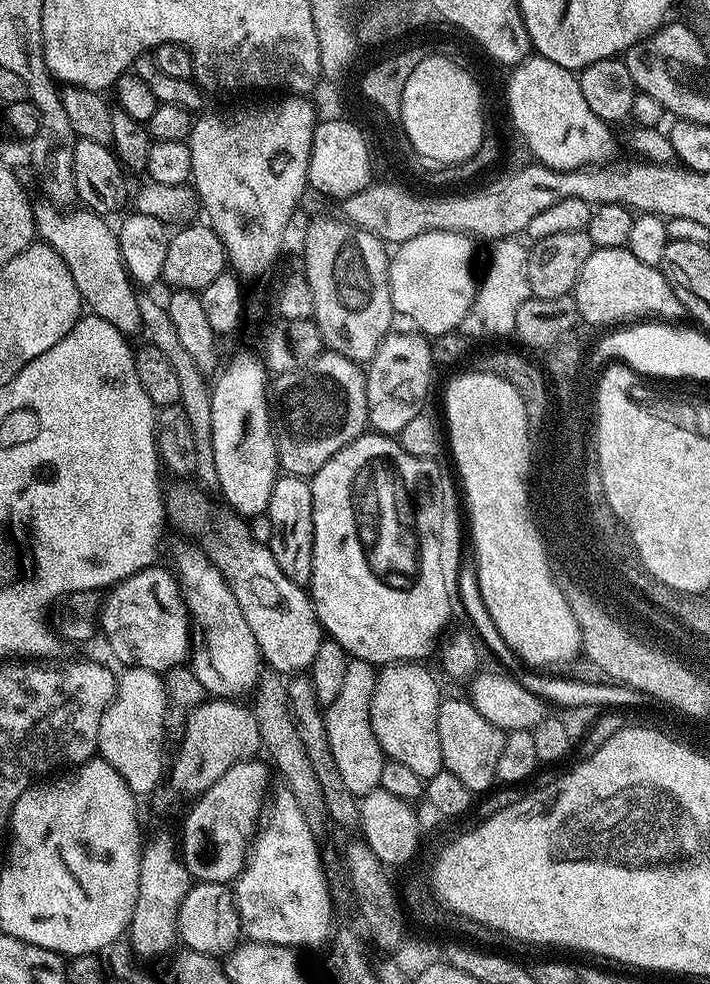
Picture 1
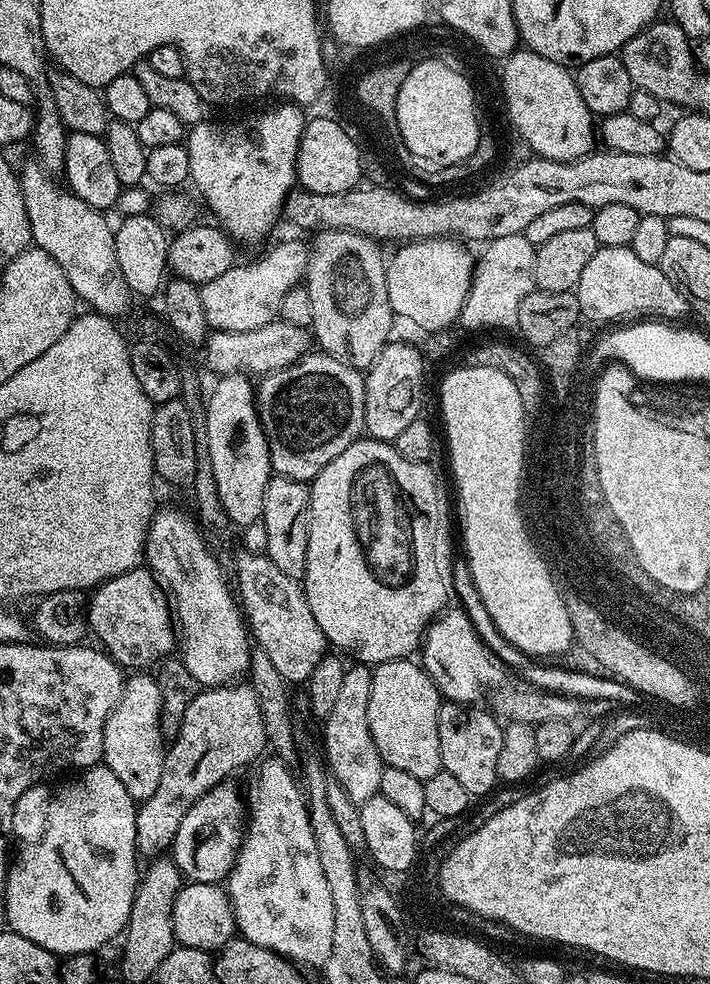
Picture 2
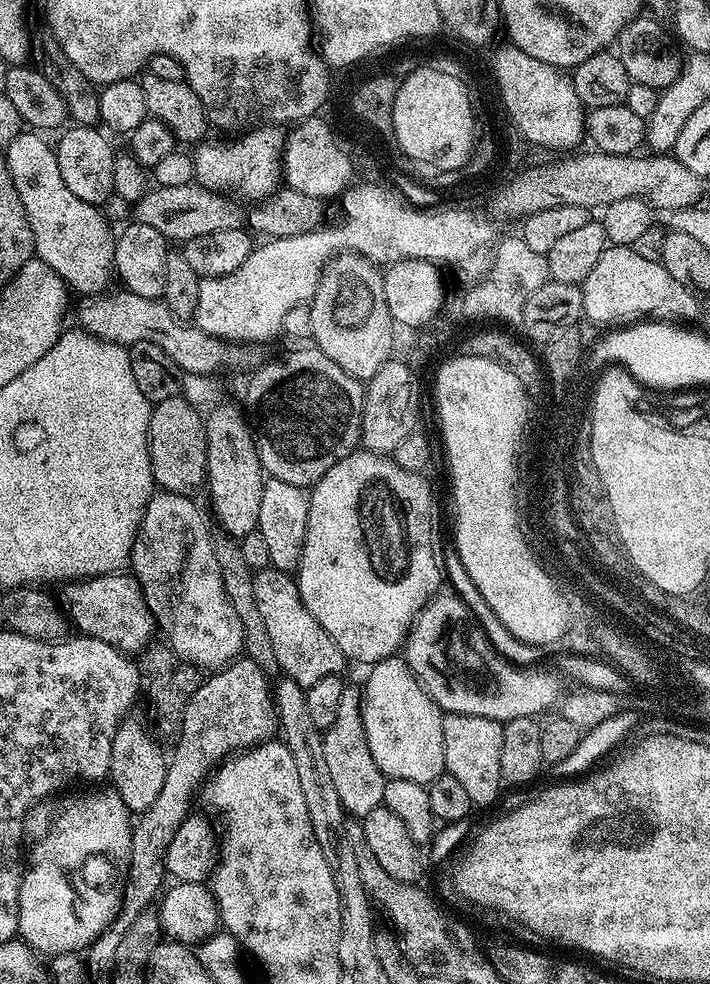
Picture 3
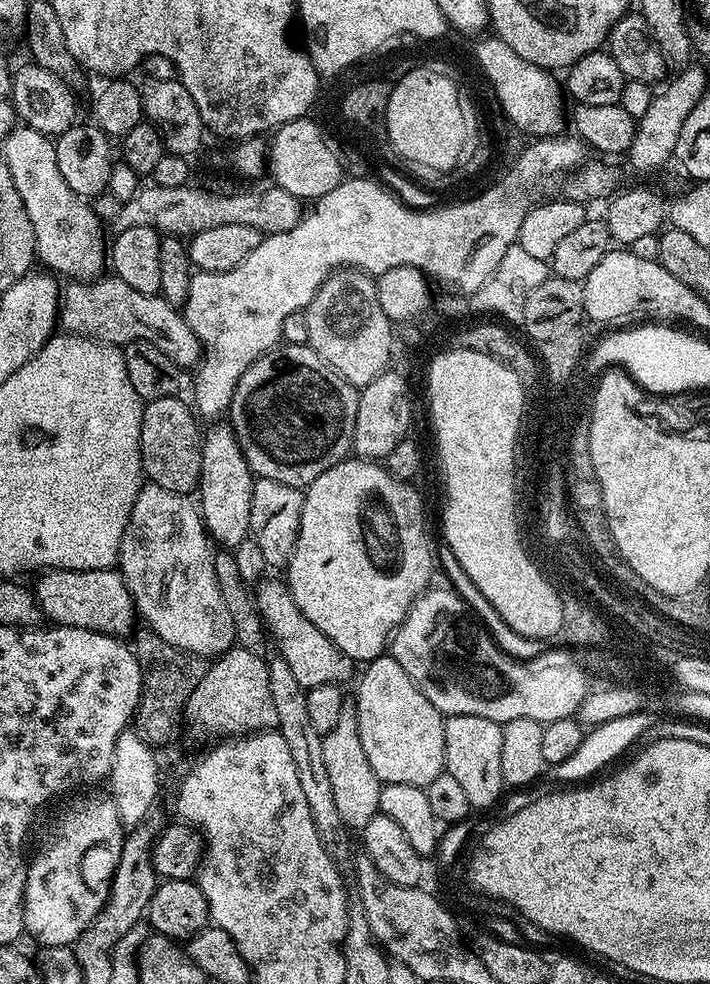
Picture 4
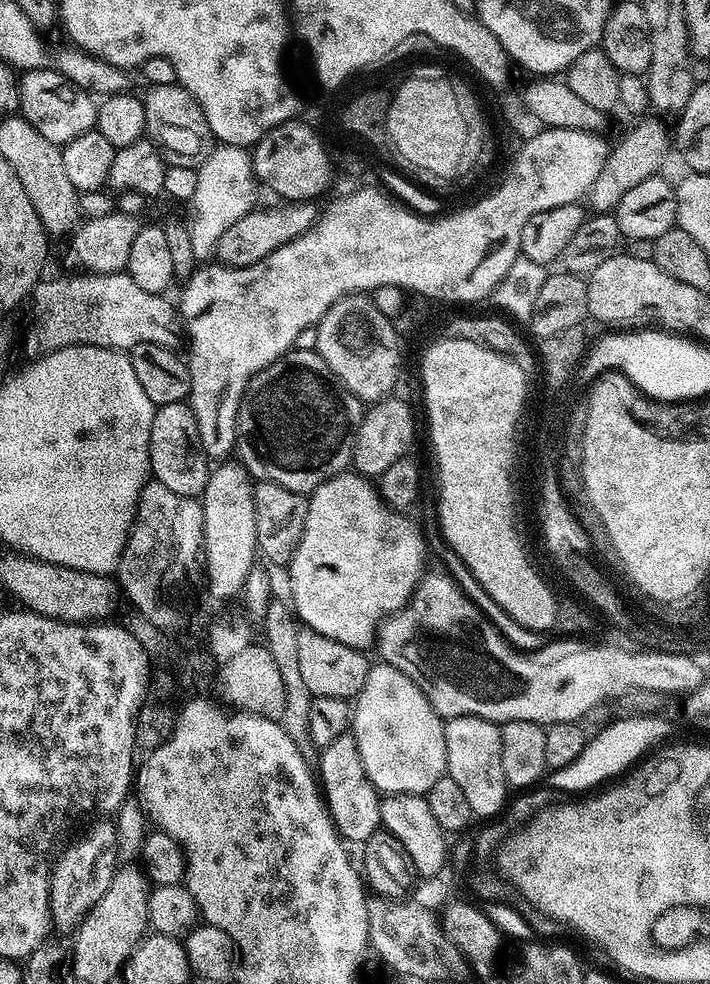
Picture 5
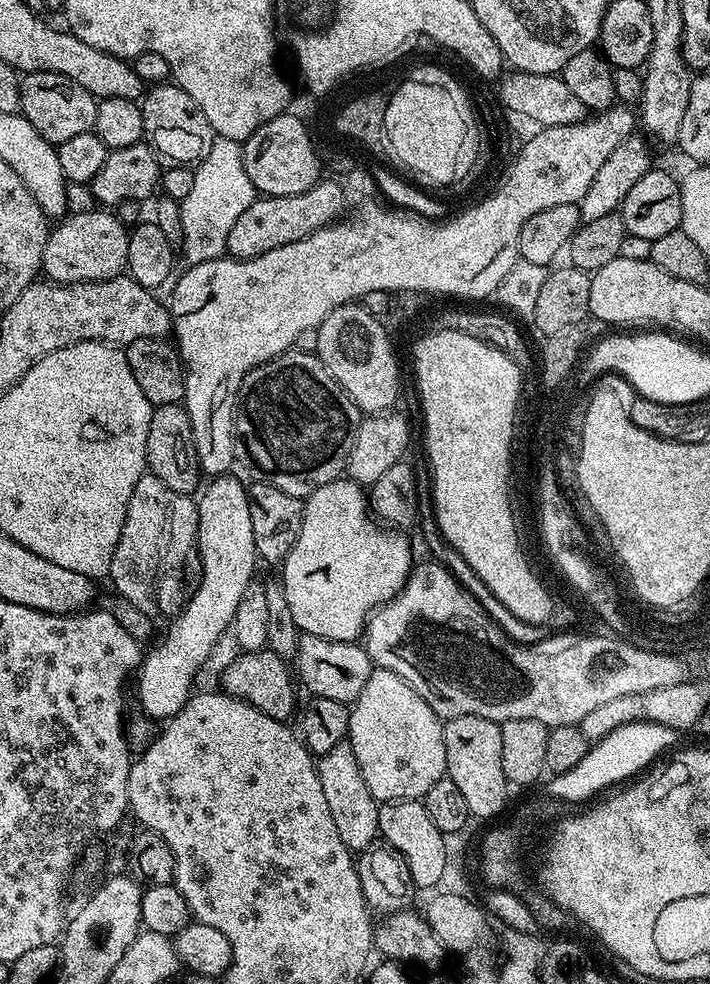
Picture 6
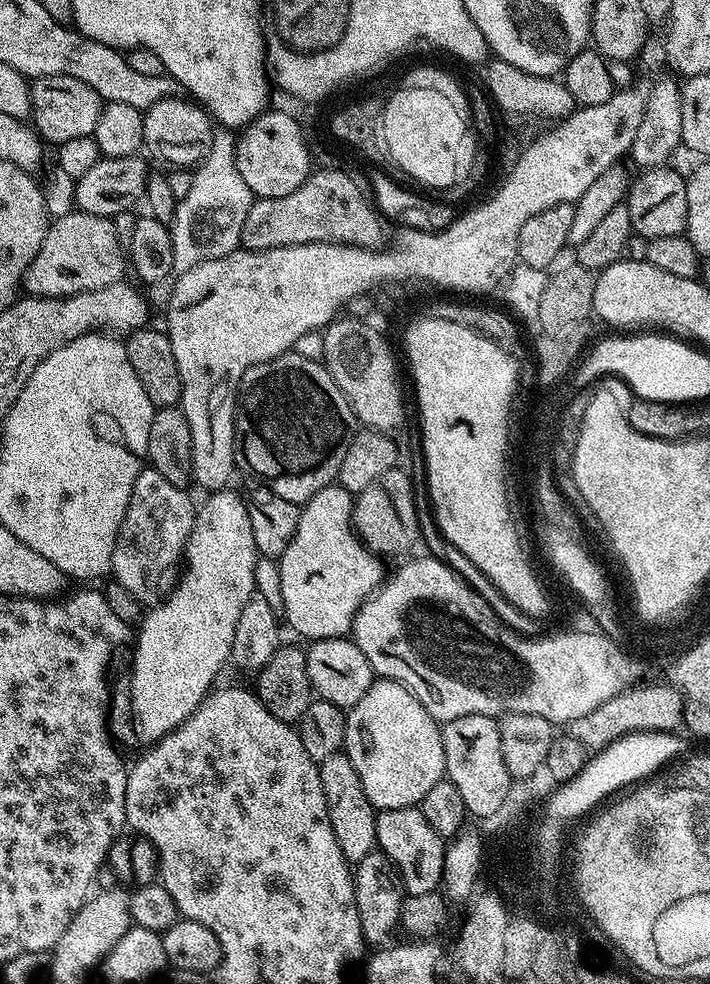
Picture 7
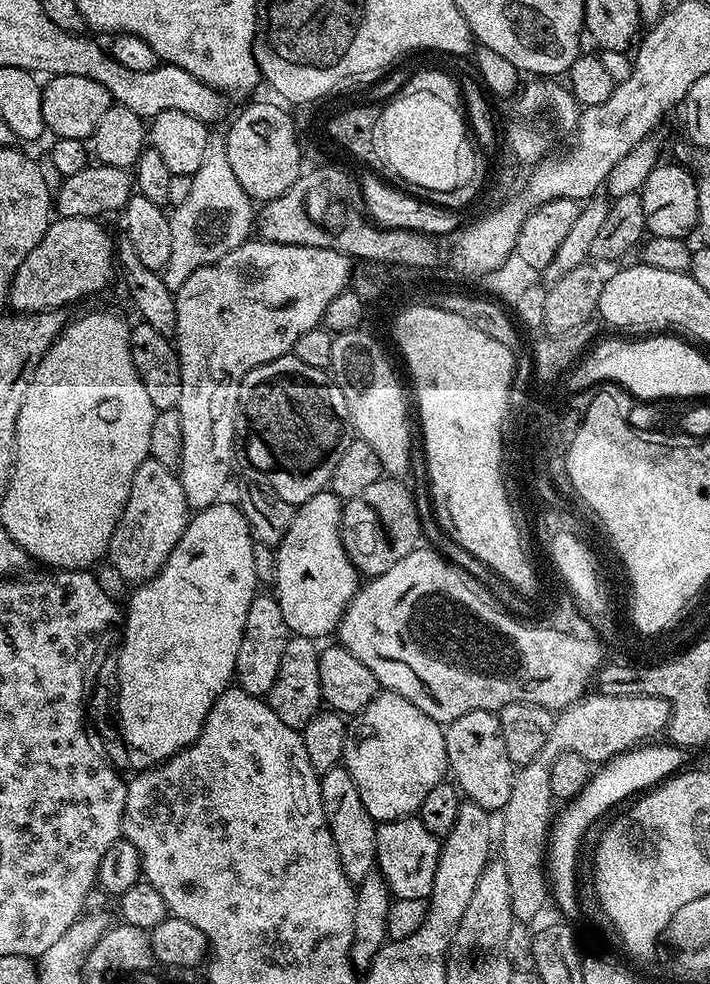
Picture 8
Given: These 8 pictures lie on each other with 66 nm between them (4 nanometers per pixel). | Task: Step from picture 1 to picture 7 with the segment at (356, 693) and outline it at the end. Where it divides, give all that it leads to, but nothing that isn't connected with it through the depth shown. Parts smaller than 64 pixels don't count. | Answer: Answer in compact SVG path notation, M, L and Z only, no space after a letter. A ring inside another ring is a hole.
M343 751L319 761L318 767L334 838L338 838L338 846L342 846L342 854L348 859L349 865L355 866L376 848L377 809L373 808L370 798L366 798L366 790L362 790L362 778L358 778L354 762L350 762Z

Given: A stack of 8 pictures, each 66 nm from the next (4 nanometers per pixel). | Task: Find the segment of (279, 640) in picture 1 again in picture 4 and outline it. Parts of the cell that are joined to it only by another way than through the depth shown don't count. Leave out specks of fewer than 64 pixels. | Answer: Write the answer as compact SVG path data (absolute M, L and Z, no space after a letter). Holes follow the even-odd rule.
M267 580L255 589L256 609L260 611L267 631L276 632L277 638L280 639L280 648L284 651L281 652L282 659L286 666L290 666L294 678L298 678L298 682L305 690L323 684L343 685L344 680L352 676L354 661L346 654L342 654L342 650L338 650L338 646L334 646L334 642L330 642L330 638L326 638L326 634L322 634L322 630L318 630L318 626L314 626L314 622L310 622L306 614L302 614L302 610L298 610L287 583L280 581L279 584L276 580Z

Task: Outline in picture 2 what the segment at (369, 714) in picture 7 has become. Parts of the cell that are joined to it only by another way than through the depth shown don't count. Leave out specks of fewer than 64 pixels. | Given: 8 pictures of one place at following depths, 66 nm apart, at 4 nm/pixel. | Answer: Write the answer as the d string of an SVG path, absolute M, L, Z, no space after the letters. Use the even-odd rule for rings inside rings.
M415 659L391 660L372 668L368 711L370 734L374 738L374 746L378 746L378 754L387 767L406 770L406 774L414 774L414 778L422 781L434 778L434 774L442 770L442 750L438 750L438 710L441 703L440 692Z

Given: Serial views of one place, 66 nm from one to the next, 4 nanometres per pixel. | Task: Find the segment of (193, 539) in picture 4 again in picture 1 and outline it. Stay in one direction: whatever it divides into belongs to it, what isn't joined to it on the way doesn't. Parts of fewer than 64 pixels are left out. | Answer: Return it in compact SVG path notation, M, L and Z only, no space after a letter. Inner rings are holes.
M199 551L184 552L176 560L175 575L180 582L180 592L184 596L184 605L188 608L188 618L192 626L193 637L198 638L190 653L192 673L202 682L205 693L212 698L244 698L253 691L260 681L262 657L258 642L254 642L254 633L246 618L242 618L242 610L238 610L238 602L228 589L228 583L222 578L220 571L213 568Z

